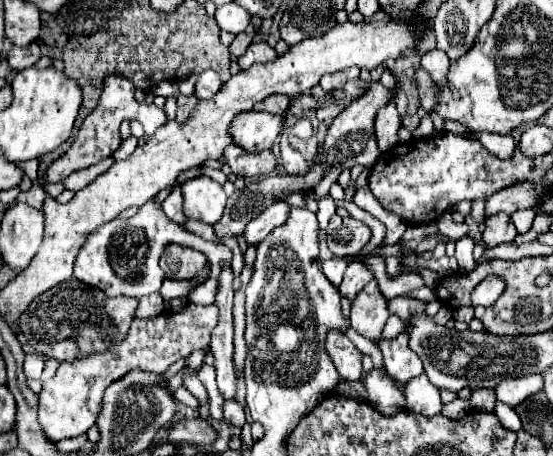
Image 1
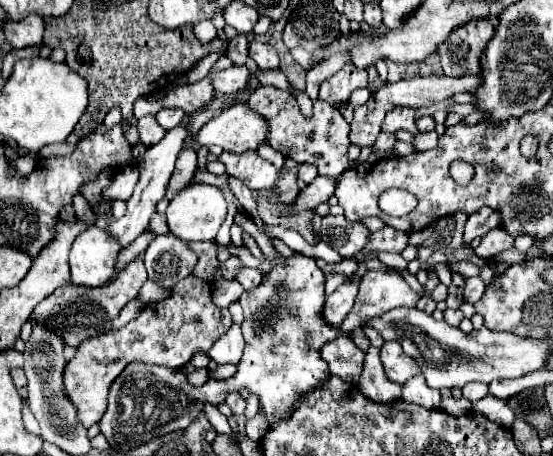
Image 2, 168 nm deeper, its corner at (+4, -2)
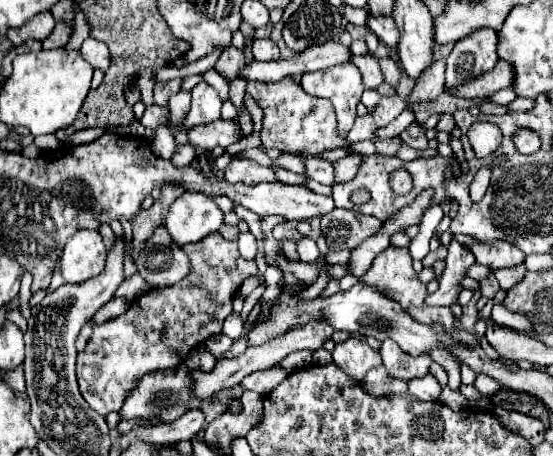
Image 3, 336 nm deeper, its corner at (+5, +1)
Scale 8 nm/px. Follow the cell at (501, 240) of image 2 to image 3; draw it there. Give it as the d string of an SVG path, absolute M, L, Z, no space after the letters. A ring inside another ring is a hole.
M496 240L496 242L488 242L488 244L486 242L474 244L470 250L476 256L476 262L488 266L490 270L510 268L510 266L524 262L524 252L506 240Z

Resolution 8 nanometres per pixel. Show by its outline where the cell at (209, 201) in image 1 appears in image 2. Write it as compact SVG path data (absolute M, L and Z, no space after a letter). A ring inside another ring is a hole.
M193 183L191 187L185 187L179 195L175 195L175 199L171 199L165 213L167 213L169 231L177 239L181 239L185 243L215 241L215 235L217 235L217 231L223 225L225 215L227 215L227 203L225 203L223 193L217 187Z

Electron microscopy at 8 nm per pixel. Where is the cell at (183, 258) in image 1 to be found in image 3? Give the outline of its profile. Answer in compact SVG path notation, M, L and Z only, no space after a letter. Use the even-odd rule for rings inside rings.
M156 228L146 240L136 266L152 288L166 288L190 272L190 258L170 238L166 228Z

